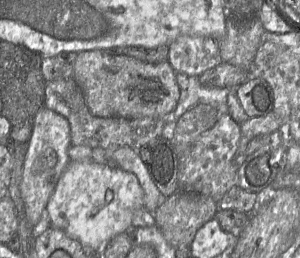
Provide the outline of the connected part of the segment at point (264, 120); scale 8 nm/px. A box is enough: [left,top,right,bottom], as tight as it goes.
[235,111,283,169]

